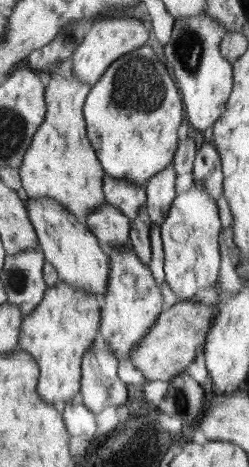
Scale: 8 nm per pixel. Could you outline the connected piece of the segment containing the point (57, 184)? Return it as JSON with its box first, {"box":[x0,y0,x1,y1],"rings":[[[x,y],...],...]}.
{"box":[19,60,106,219],"rings":[[[62,60],[58,61],[51,72],[45,88],[46,117],[24,154],[19,174],[29,199],[56,199],[72,215],[83,219],[106,202],[103,191],[105,171],[88,139],[83,115],[84,102],[92,85],[78,81],[72,70],[69,77],[63,77],[61,63]]]}

